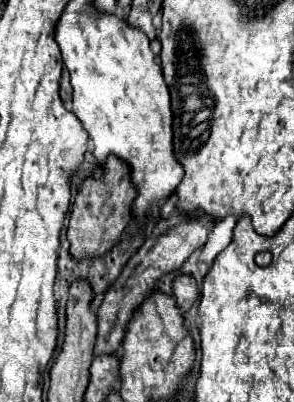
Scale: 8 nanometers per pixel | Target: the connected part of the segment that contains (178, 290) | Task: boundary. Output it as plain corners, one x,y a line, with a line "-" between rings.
177,276
173,280
173,294
177,298
177,306
187,312
199,296
199,286
193,276

